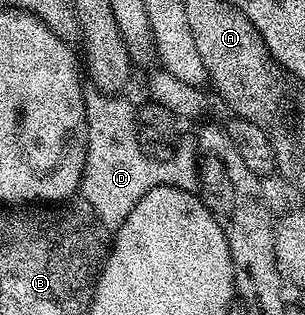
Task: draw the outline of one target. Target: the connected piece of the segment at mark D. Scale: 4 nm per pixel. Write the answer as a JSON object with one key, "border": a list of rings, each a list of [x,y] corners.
{"border":[[[92,88],[85,93],[84,107],[88,117],[88,151],[78,194],[79,197],[84,197],[81,198],[83,205],[92,209],[96,221],[105,231],[120,230],[126,216],[134,212],[138,200],[142,200],[142,196],[154,188],[178,186],[181,190],[197,189],[198,159],[195,141],[181,141],[174,153],[168,156],[173,158],[157,160],[145,154],[141,148],[140,141],[136,138],[136,112],[133,103],[128,103],[124,96],[101,94]]]}

